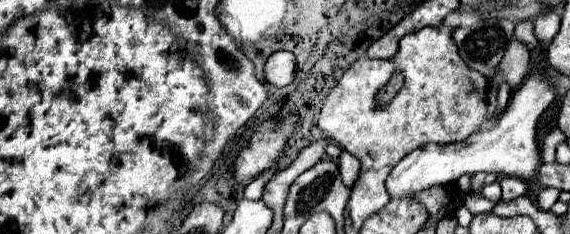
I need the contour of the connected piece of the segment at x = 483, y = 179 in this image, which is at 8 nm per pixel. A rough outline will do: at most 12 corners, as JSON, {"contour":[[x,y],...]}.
{"contour":[[475,174],[471,192],[479,194],[485,184],[497,180],[497,174]]}

